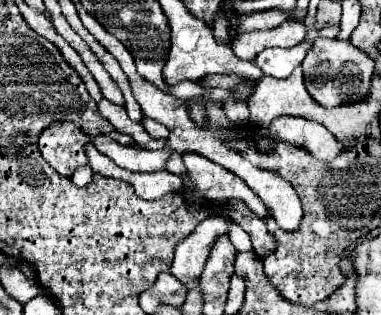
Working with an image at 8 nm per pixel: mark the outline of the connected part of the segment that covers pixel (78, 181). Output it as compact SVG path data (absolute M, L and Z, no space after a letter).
M88 165L78 167L78 169L74 171L74 175L72 175L72 181L74 181L74 185L78 185L78 187L86 187L86 185L90 183L90 179L92 179L92 169L90 169Z

